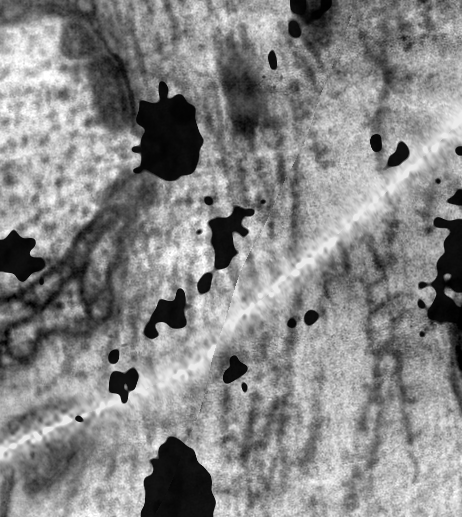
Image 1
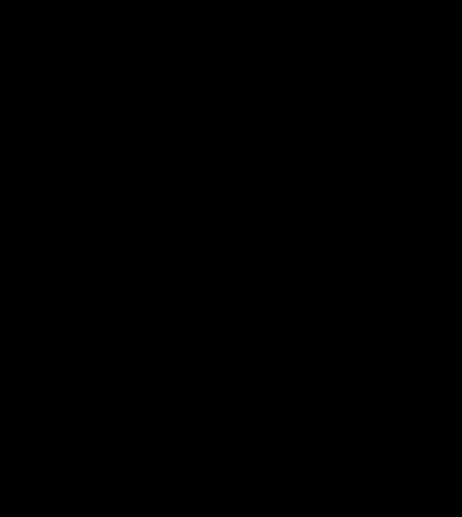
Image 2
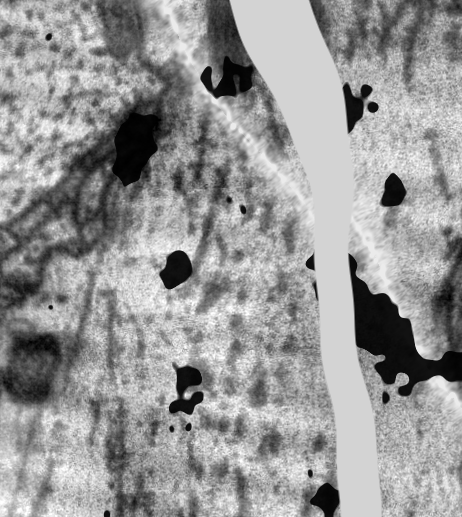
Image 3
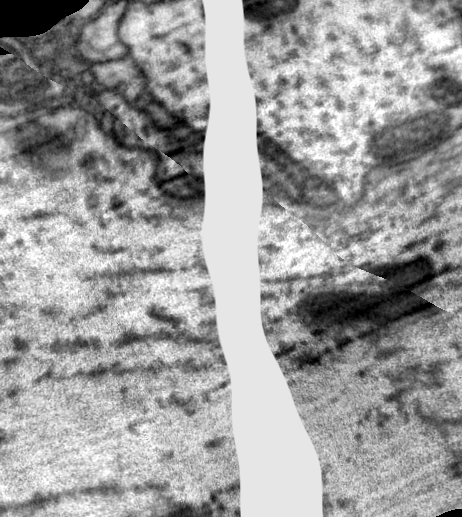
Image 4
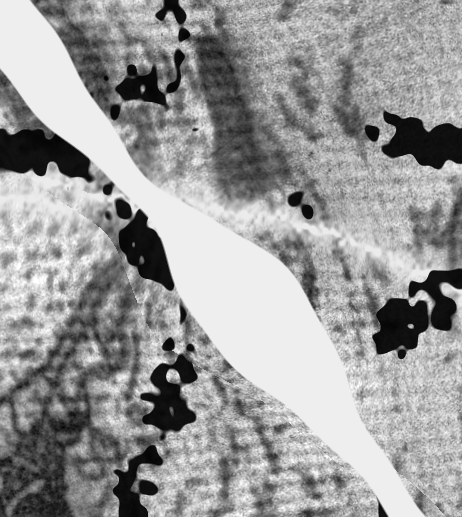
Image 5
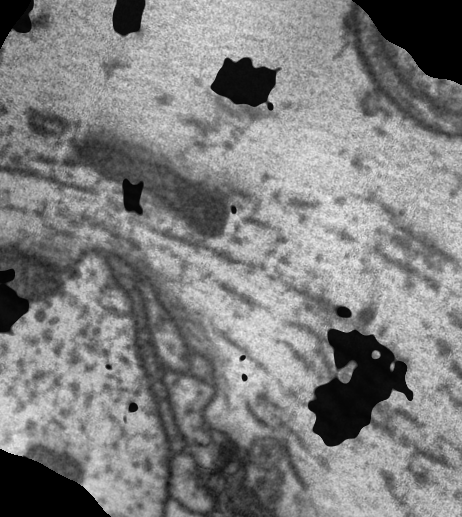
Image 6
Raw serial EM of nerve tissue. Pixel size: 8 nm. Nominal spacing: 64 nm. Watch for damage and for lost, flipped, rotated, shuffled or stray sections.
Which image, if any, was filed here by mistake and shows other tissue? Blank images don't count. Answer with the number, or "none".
none

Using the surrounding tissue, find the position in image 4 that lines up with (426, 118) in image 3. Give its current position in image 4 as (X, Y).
(371, 443)

